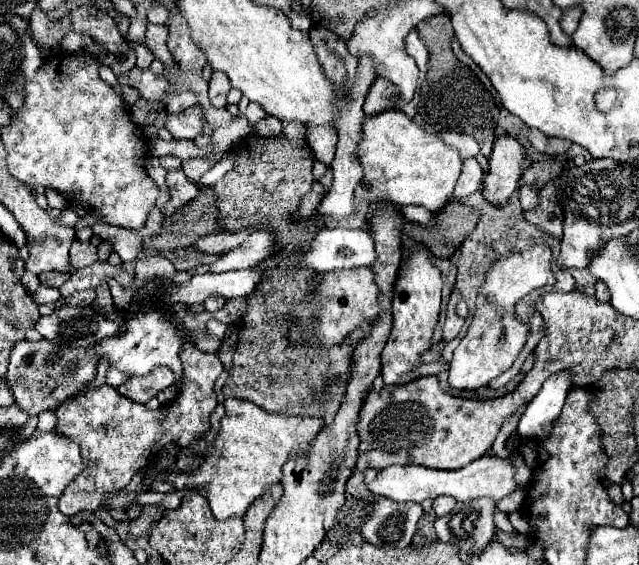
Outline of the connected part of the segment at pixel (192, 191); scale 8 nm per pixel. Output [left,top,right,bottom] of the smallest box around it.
[162,170,198,216]

